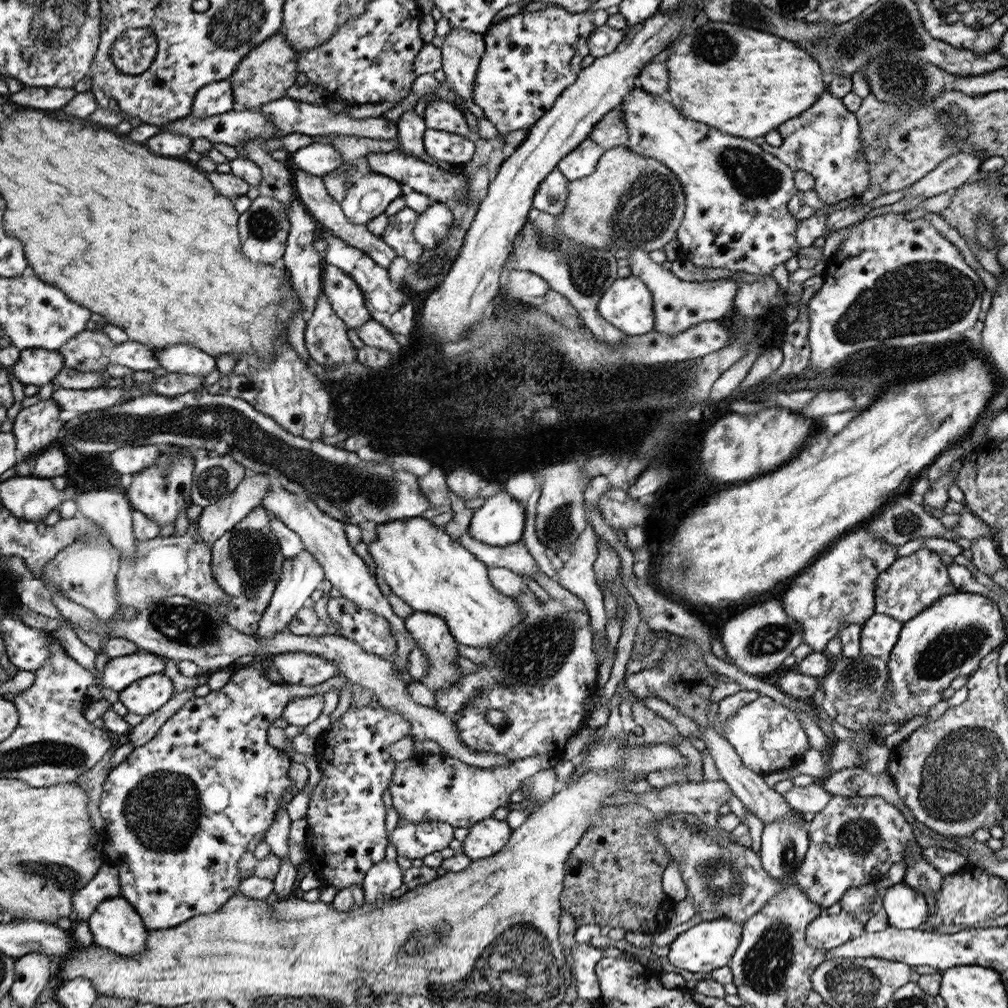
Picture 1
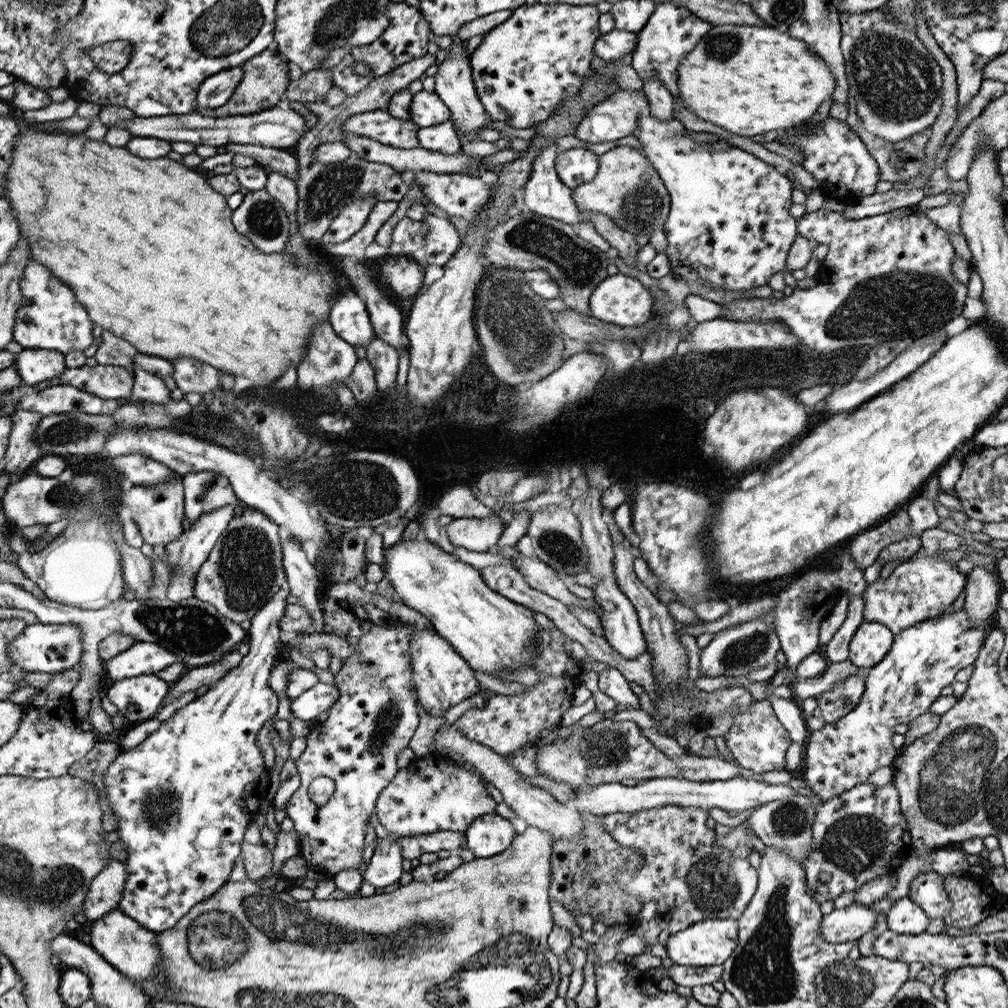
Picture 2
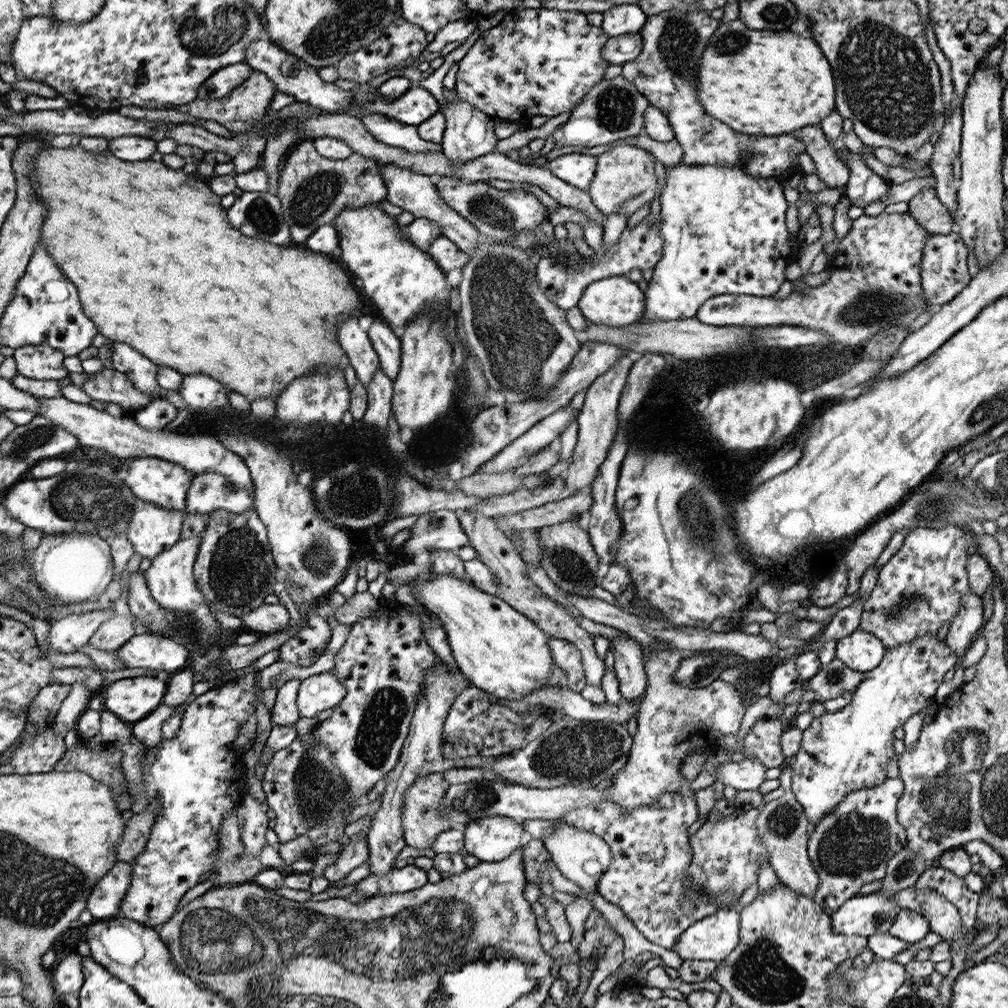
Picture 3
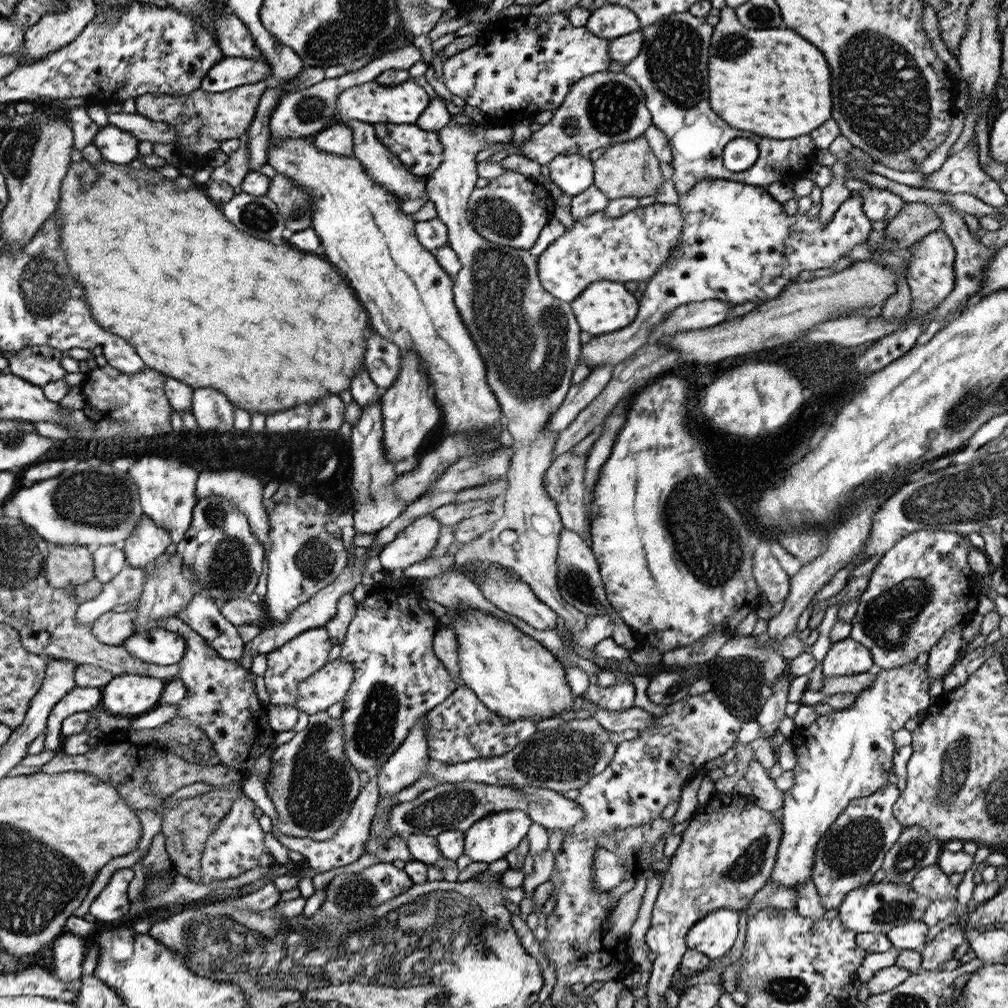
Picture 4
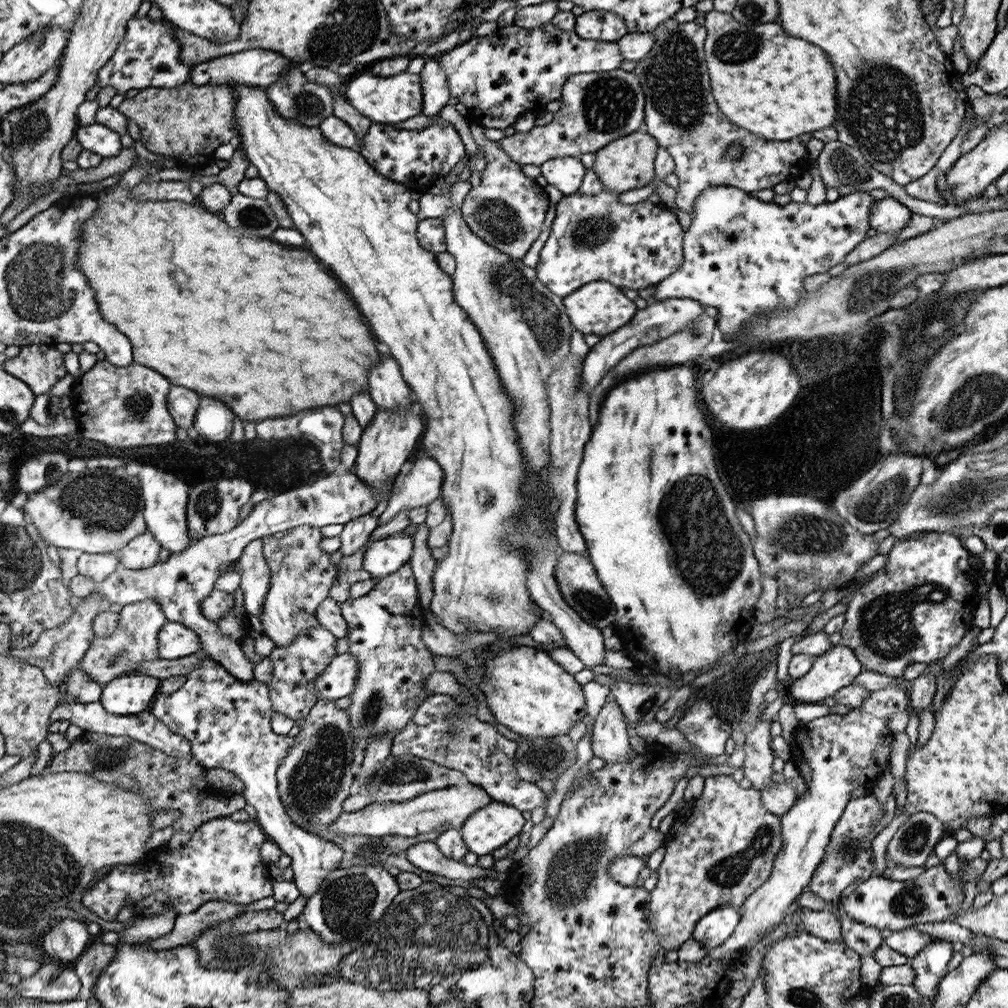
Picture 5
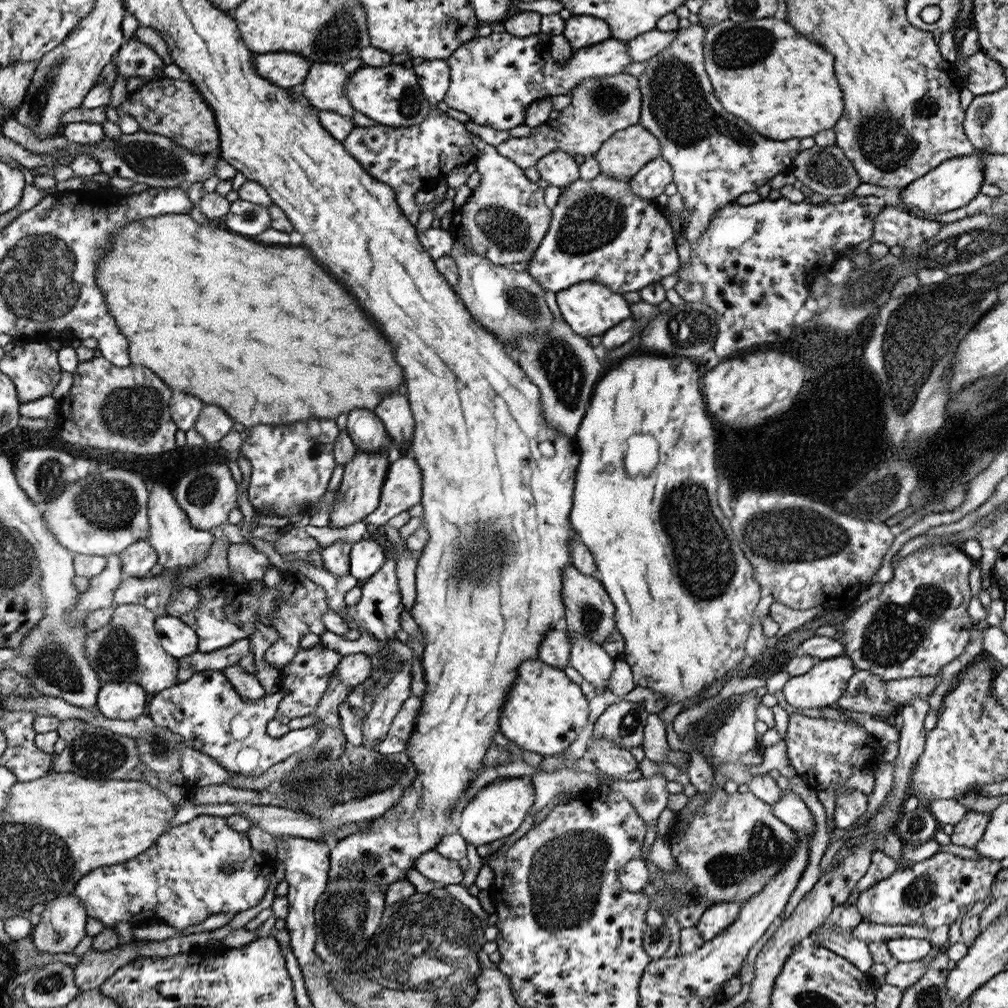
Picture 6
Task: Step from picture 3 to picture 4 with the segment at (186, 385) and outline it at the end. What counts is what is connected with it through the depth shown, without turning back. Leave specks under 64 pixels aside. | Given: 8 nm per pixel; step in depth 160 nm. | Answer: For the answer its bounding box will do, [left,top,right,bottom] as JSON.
[191,388,234,432]

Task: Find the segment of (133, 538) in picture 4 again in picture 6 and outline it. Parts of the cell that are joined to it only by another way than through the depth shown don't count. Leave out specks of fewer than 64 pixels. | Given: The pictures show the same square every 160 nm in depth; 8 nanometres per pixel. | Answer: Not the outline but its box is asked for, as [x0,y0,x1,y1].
[121,540,158,577]

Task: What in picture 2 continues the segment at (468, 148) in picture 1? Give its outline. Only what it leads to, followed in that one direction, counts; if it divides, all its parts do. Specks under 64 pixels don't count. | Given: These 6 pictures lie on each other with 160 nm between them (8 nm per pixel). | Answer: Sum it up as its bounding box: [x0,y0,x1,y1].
[419,121,462,154]

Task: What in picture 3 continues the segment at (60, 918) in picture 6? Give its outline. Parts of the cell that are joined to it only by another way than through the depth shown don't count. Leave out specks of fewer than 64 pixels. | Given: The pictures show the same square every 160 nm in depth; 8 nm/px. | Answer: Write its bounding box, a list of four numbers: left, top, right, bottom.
[53,951,84,993]

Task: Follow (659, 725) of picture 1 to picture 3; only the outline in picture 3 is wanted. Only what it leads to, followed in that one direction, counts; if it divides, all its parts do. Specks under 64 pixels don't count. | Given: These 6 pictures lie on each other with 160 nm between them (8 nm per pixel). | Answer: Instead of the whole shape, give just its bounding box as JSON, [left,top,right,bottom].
[457,509,606,686]

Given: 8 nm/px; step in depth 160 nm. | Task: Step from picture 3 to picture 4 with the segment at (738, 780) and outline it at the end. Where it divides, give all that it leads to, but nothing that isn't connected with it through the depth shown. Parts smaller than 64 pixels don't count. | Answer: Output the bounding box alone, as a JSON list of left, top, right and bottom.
[743,758,785,812]

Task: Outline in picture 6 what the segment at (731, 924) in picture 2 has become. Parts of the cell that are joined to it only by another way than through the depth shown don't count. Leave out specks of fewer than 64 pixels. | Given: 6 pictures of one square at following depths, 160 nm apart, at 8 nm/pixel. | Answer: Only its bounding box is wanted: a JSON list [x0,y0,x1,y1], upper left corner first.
[695,902,741,941]

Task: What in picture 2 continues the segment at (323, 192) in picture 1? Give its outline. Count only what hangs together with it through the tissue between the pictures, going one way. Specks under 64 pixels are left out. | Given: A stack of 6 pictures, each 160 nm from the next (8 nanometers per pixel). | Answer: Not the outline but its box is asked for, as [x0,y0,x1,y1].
[223,144,299,182]

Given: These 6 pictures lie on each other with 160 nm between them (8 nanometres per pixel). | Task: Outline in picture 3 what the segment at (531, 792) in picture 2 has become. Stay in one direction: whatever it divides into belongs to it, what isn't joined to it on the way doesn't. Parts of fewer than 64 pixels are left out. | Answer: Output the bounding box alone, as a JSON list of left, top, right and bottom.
[544,818,613,892]

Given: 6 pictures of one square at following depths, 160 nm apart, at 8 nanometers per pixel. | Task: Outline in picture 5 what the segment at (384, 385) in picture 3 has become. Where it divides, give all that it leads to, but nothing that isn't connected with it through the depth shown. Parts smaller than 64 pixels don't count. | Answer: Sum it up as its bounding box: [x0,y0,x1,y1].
[339,512,379,557]

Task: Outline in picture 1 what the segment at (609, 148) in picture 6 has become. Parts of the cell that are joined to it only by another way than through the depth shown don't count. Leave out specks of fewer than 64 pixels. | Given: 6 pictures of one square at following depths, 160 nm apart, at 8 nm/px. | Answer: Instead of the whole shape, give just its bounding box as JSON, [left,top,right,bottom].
[556,146,685,252]

